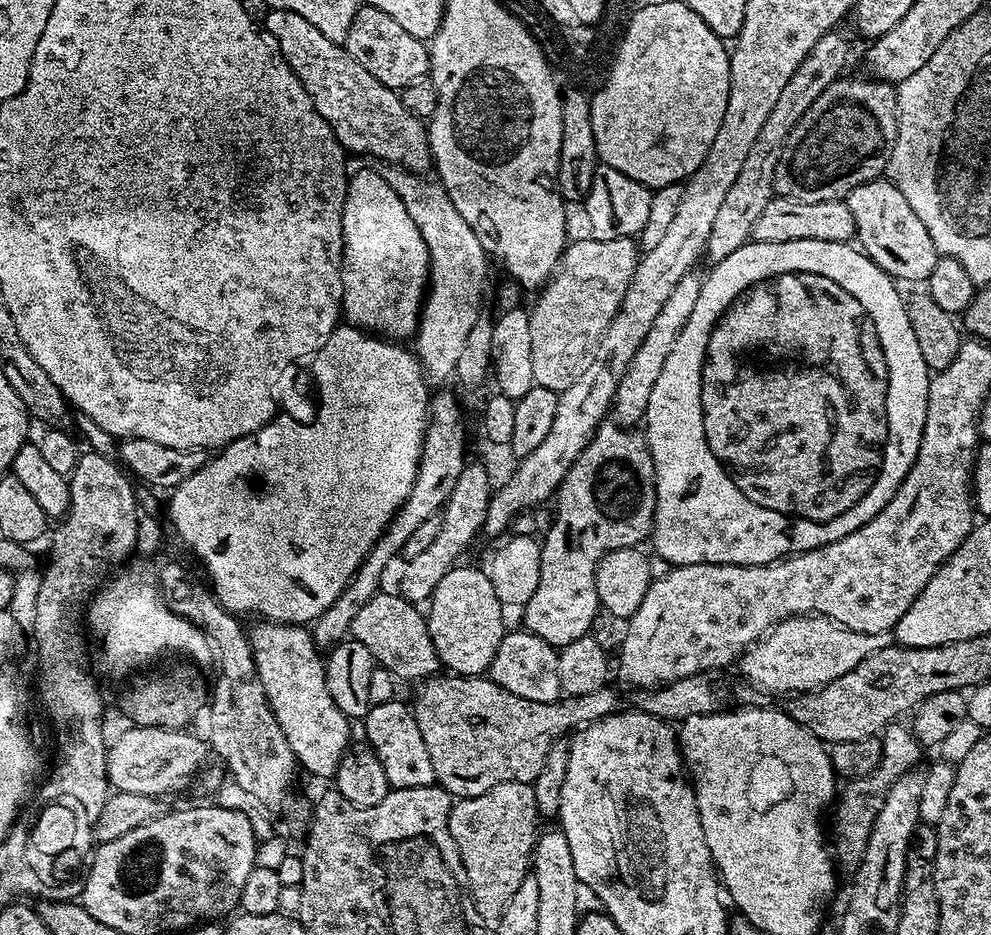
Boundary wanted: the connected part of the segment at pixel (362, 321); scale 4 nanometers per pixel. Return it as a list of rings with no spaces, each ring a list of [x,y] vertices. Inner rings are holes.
[[[364,168],[361,172],[351,173],[344,189],[344,205],[342,206],[342,234],[344,235],[344,257],[340,263],[342,274],[342,316],[351,327],[362,328],[369,334],[387,338],[393,342],[404,342],[415,337],[420,326],[420,309],[424,306],[424,298],[428,281],[428,251],[426,242],[422,242],[422,234],[418,234],[418,226],[414,226],[414,218],[410,218],[406,206],[402,206],[402,198],[394,194],[390,182],[379,171],[371,172]]]

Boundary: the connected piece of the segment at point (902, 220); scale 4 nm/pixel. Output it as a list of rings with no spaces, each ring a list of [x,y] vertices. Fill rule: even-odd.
[[[887,178],[871,180],[854,189],[846,197],[846,203],[850,206],[850,214],[854,214],[855,237],[865,256],[869,256],[883,272],[887,272],[897,281],[927,281],[930,270],[934,270],[938,259],[934,238],[930,238],[930,230],[926,230],[926,226],[922,224],[922,218],[918,218],[918,214],[914,214],[914,210],[910,210],[910,202],[906,202],[906,198],[902,198],[902,190],[898,190],[896,184]]]

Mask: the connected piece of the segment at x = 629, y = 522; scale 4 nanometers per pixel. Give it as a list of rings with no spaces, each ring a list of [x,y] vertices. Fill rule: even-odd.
[[[605,422],[593,436],[592,441],[578,454],[574,466],[556,489],[554,497],[555,520],[550,530],[542,536],[540,557],[542,570],[538,574],[538,590],[530,602],[522,605],[523,631],[533,632],[547,644],[559,650],[593,631],[596,612],[601,611],[596,589],[596,567],[602,558],[615,548],[634,548],[651,537],[652,523],[656,513],[656,471],[648,441],[639,431],[629,430],[622,424]]]

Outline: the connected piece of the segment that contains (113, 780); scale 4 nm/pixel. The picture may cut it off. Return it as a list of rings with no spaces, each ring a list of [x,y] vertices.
[[[130,726],[122,736],[115,737],[116,750],[108,757],[108,778],[115,791],[151,796],[171,796],[187,785],[205,767],[204,759],[210,756],[205,741],[192,732],[181,729]]]

